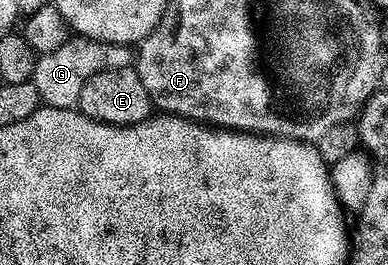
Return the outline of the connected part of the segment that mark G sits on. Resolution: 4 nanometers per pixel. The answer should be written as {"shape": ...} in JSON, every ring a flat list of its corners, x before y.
{"shape":[[72,36,66,44,62,44,62,48,37,57,31,81,34,88,38,88,38,96,43,105,66,111,73,109,79,103,82,87,86,85,86,80,90,80,90,76,98,76,98,72,106,72,114,68,126,68,132,66,133,62,133,51,127,46]]}

